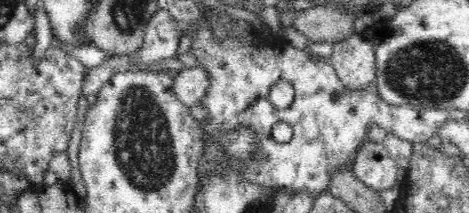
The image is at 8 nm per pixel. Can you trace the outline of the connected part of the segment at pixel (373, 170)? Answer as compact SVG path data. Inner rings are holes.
M366 140L349 165L354 174L373 190L388 190L397 183L397 166L384 142Z

